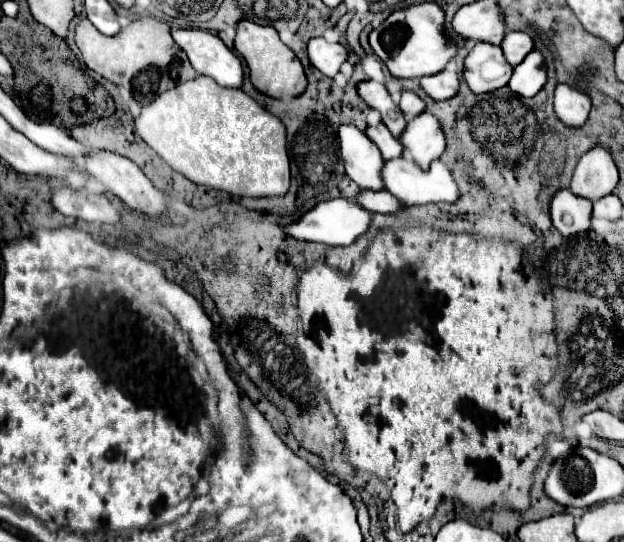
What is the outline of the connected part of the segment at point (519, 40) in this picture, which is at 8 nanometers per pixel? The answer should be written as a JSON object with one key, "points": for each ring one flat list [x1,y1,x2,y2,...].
{"points":[[506,32,500,46,502,46,502,54,510,62,510,66,516,66,524,60,524,56,528,52,532,52,534,42,532,42,532,36,528,36,526,32]]}

